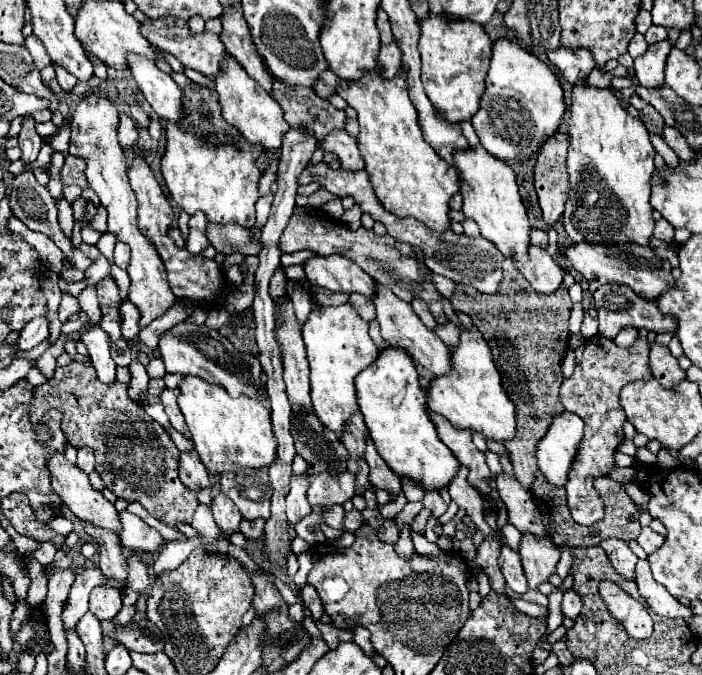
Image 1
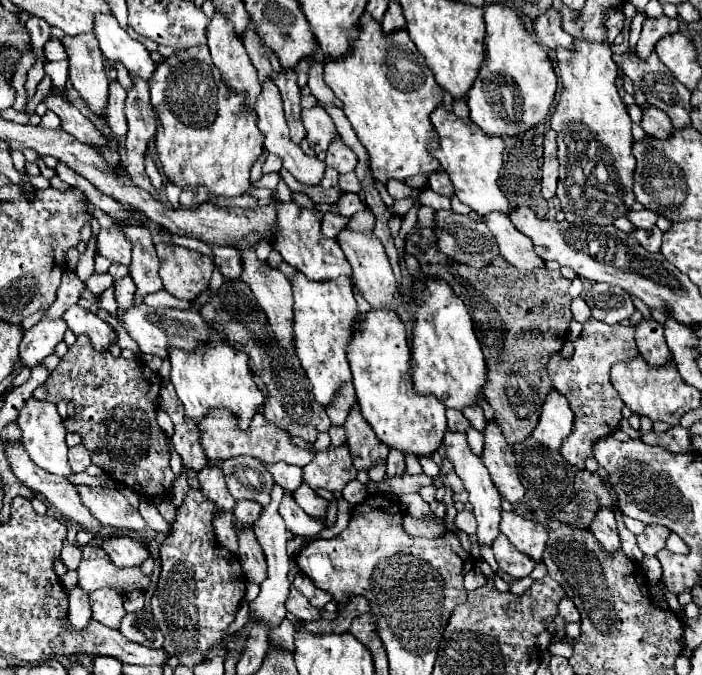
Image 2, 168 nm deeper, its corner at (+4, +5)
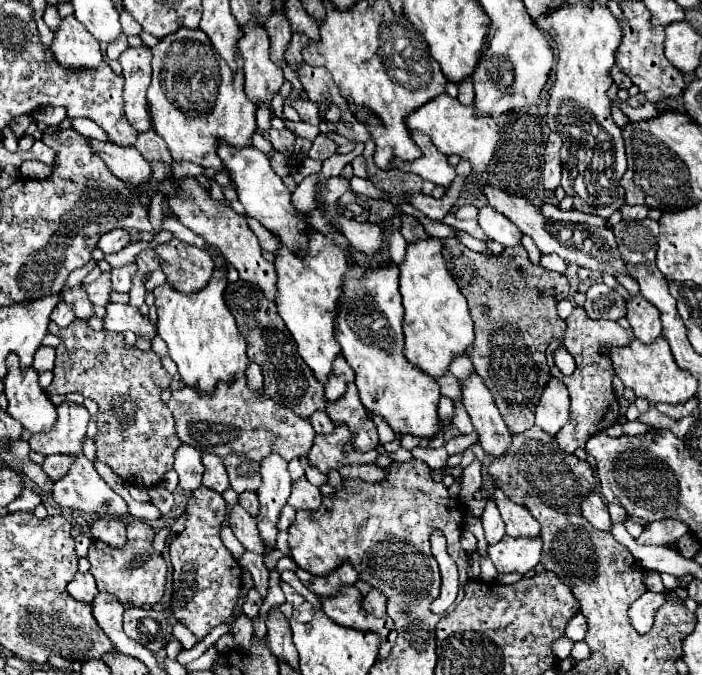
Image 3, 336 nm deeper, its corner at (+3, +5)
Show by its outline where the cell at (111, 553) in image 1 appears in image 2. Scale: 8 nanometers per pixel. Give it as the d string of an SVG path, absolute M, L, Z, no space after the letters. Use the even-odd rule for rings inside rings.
M8 445L6 453L8 453L8 461L10 461L10 467L12 467L14 475L16 475L20 481L24 481L24 485L28 485L30 489L42 493L42 495L44 495L62 515L66 515L72 523L80 525L82 529L90 531L92 535L100 535L100 533L102 533L100 521L96 521L96 517L88 511L88 507L82 503L82 499L80 499L76 487L74 487L68 479L56 477L56 475L52 475L52 473L46 473L44 469L40 469L38 465L34 465L34 463L30 461L30 457L28 457L28 453L26 453L26 449L24 449L22 445Z

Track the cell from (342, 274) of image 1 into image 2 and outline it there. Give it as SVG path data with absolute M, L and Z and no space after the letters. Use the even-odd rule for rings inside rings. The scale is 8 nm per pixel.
M280 203L280 227L284 233L276 237L276 245L272 245L286 263L296 267L300 273L304 273L312 281L332 281L336 277L352 277L352 267L348 265L348 259L344 257L344 251L340 249L336 239L324 239L320 237L320 219L322 213L312 213L308 209L298 207L296 203Z

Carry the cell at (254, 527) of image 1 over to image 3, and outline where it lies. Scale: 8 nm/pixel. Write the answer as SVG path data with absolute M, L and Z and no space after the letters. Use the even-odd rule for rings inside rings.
M255 491L241 493L239 495L239 505L245 507L253 517L257 517L257 513L259 513L259 501L257 501L257 493Z

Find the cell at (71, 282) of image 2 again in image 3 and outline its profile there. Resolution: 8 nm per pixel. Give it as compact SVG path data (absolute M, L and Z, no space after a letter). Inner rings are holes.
M109 271L103 273L95 283L83 285L83 289L87 291L87 295L89 295L89 299L91 299L93 305L105 307L107 303L111 303L111 299L109 299L111 291L113 291L113 287L111 287L111 273Z

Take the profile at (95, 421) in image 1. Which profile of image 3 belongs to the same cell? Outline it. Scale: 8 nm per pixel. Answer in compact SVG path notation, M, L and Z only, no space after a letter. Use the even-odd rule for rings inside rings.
M75 319L65 329L53 323L49 333L57 335L61 343L57 345L55 377L47 395L81 393L93 399L99 405L97 459L107 463L129 485L159 485L167 471L173 469L173 453L181 447L169 407L159 397L173 381L159 357L153 351L145 353L135 345L129 347L123 333L95 331L81 319Z

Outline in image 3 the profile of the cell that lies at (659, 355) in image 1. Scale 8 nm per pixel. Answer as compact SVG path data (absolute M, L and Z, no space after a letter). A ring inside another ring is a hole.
M633 295L625 299L625 307L627 307L625 317L631 323L631 329L637 339L647 343L647 341L655 341L661 335L663 327L661 327L659 311L651 301L647 301L641 295Z

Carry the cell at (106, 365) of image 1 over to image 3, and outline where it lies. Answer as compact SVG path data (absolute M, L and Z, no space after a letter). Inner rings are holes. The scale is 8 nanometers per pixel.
M81 285L73 287L73 289L65 289L63 291L63 299L65 299L65 303L73 305L73 309L75 309L79 319L87 319L87 317L93 315L93 305L91 305L91 301L89 301L89 297L83 291Z

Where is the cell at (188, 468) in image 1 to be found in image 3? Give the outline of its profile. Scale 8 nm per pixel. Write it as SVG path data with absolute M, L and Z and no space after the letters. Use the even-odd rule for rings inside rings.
M201 485L189 495L185 531L175 535L169 545L175 579L171 609L175 619L191 629L199 639L203 639L213 627L221 625L233 613L241 591L241 567L219 537L225 515L227 507L221 493Z

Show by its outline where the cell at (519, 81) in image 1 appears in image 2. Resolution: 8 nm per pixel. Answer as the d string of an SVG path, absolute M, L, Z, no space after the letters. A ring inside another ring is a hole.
M488 5L486 21L486 59L468 93L470 119L488 137L514 137L536 127L554 105L556 73L550 57L524 29L516 11L504 5Z

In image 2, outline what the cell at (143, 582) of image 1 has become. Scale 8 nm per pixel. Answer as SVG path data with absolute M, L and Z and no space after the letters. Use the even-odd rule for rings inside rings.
M128 535L106 539L102 543L102 549L108 553L108 557L112 559L114 565L120 565L120 569L124 569L124 567L140 567L150 555L148 549L144 549L142 543L134 541Z

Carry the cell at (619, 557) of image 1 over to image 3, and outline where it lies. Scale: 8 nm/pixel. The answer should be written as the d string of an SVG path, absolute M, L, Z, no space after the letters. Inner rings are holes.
M589 493L583 503L581 503L581 515L597 529L609 531L611 529L611 519L609 519L609 509L605 501L597 493Z

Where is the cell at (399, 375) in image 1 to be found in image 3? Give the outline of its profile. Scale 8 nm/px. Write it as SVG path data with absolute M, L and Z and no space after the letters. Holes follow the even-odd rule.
M389 263L379 269L349 265L343 277L343 293L337 303L335 337L341 353L355 371L355 385L367 411L383 415L397 433L433 437L439 429L439 385L433 377L409 363L403 355L403 303L399 293L399 267Z

